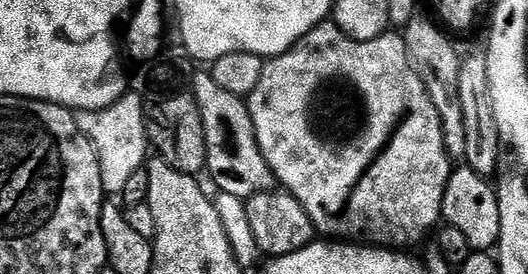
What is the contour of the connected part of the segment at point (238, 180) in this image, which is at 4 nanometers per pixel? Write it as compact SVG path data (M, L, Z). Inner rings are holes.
M226 90L220 91L216 96L218 98L202 97L199 102L203 132L207 140L207 174L213 177L214 184L223 193L248 200L270 185L268 182L271 182L271 171L261 156L248 101Z

